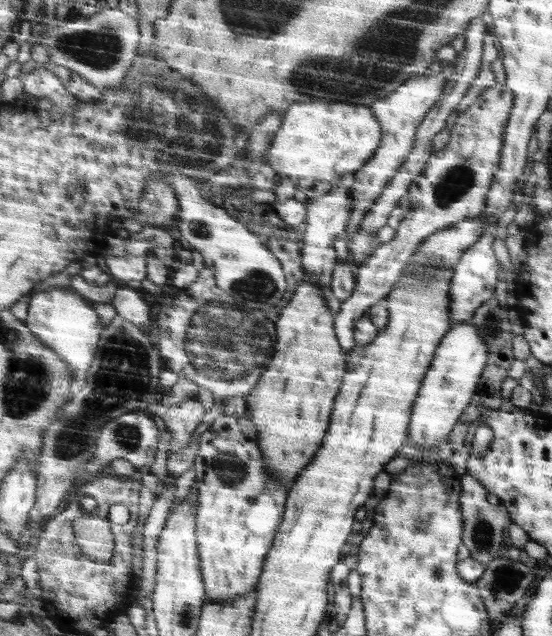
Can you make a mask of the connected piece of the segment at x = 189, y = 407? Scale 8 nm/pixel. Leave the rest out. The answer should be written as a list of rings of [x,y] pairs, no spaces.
[[[193,398],[176,406],[164,406],[158,402],[150,405],[148,411],[156,414],[166,424],[171,434],[170,454],[172,451],[182,450],[188,444],[191,435],[203,420],[206,408],[197,398]]]

